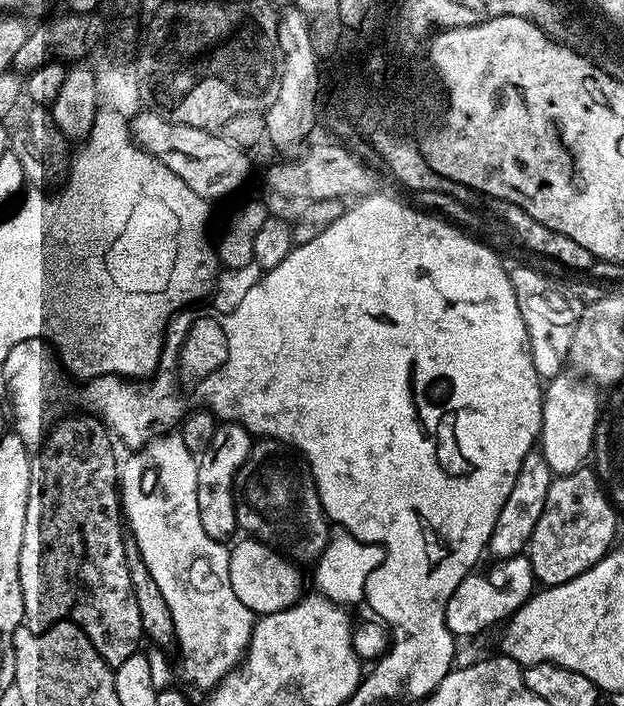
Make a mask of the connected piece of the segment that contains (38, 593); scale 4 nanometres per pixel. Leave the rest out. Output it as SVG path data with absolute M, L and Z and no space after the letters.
M80 414L84 416L64 416L60 421L53 423L51 427L47 429L46 435L44 437L43 444L39 448L35 449L34 455L32 456L32 465L30 466L30 499L26 502L26 531L24 537L22 537L22 562L18 562L18 570L20 571L20 577L22 578L22 598L24 599L24 624L30 629L31 632L37 634L43 634L52 627L53 624L57 622L67 622L70 624L77 624L79 628L86 634L88 641L94 646L94 650L98 650L98 654L103 660L108 664L111 669L116 669L118 666L122 666L124 662L132 659L141 651L140 640L145 639L142 626L142 617L139 614L137 599L134 594L134 586L131 585L130 571L128 571L126 566L126 555L125 547L123 546L123 534L126 531L125 521L122 519L122 492L118 487L118 480L116 484L116 452L112 449L112 444L114 445L113 437L110 435L107 428L105 428L102 421L99 418L91 414Z

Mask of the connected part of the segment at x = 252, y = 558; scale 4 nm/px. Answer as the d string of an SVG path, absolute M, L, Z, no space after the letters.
M255 538L243 539L237 539L231 545L228 557L230 584L238 602L242 602L242 606L246 606L257 617L262 617L282 612L300 600L302 591L300 592L299 570L301 569L287 555L279 556L272 549L275 547Z

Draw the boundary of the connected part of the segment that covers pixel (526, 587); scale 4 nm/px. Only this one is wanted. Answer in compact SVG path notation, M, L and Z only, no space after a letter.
M527 555L511 556L508 560L493 563L488 576L470 574L458 586L458 590L450 598L450 602L442 610L442 621L456 638L476 636L496 623L507 621L533 595L534 577Z

